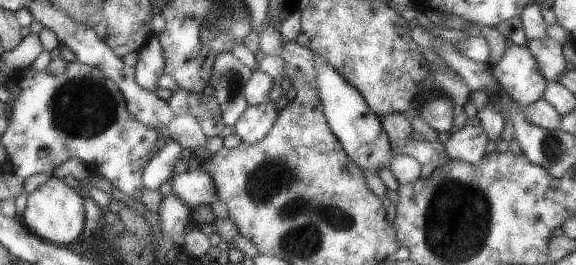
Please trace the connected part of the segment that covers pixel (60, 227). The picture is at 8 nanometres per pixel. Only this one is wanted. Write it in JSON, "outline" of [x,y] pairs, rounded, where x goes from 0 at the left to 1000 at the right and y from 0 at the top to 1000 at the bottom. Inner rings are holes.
{"outline":[[[87,664],[50,740],[47,785],[35,819],[40,853],[45,853],[66,898],[89,921],[118,936],[134,928],[151,842],[146,740],[132,709],[125,709],[115,679],[92,664]]]}

